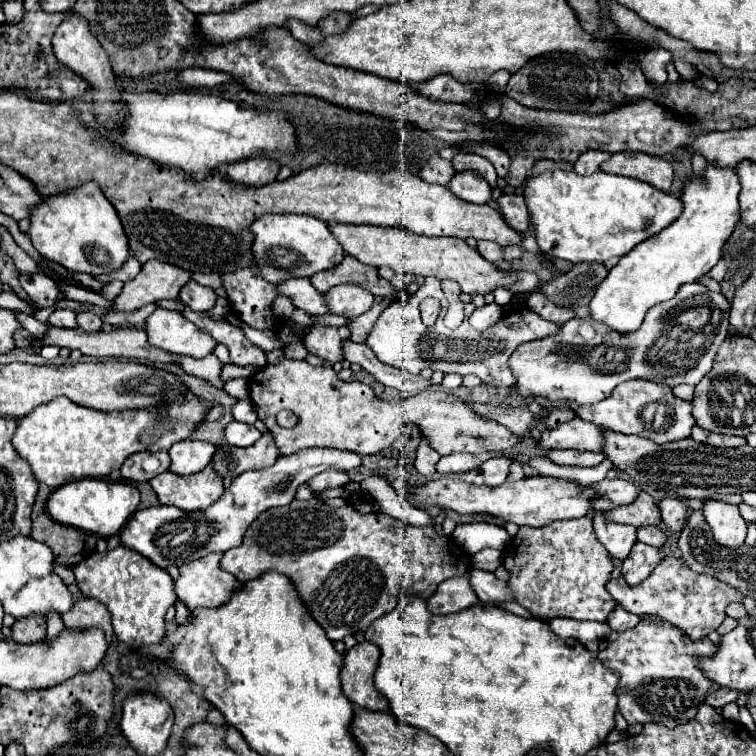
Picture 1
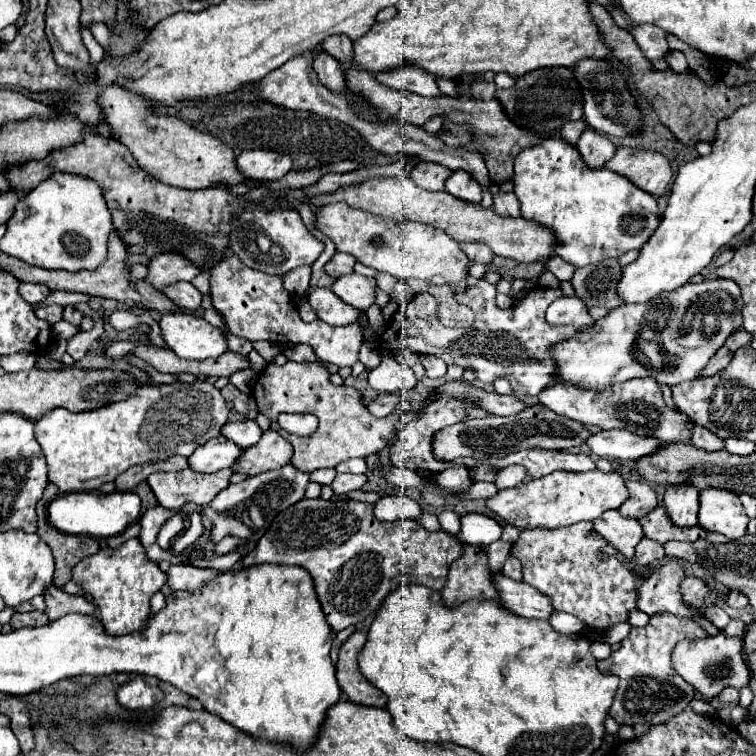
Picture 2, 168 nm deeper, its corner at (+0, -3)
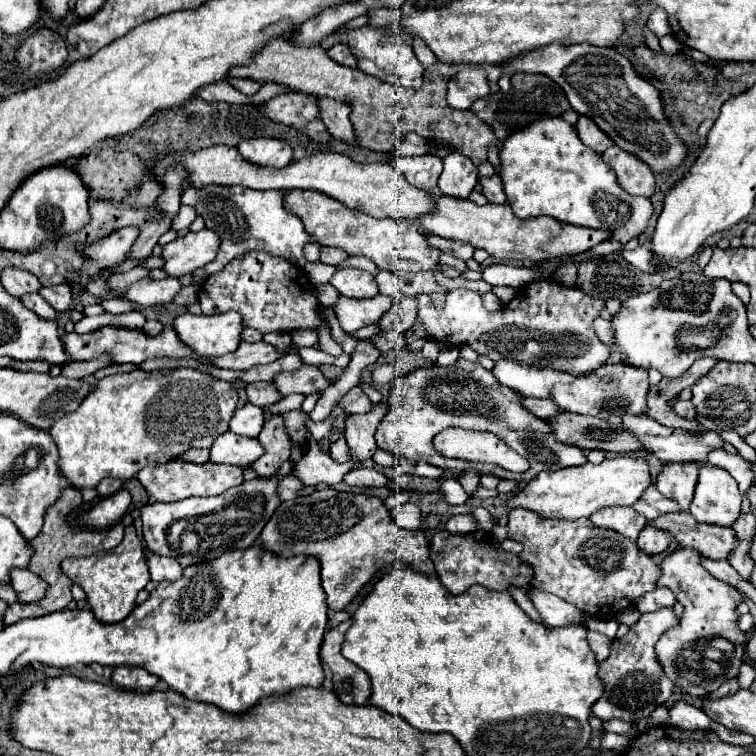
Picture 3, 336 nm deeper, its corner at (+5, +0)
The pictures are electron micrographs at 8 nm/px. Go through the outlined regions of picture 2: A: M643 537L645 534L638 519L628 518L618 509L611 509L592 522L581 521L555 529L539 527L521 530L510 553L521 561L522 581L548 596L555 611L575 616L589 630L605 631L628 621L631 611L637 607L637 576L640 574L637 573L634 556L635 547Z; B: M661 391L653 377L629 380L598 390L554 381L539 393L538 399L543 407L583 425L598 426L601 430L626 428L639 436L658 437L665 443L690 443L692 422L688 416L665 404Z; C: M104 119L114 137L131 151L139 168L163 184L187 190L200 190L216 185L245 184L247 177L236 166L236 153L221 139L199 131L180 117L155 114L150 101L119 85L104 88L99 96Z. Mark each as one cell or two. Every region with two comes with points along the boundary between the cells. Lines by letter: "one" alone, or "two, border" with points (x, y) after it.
A: two, border (592, 522), (592, 527), (604, 539), (622, 555), (633, 559)
B: one
C: one

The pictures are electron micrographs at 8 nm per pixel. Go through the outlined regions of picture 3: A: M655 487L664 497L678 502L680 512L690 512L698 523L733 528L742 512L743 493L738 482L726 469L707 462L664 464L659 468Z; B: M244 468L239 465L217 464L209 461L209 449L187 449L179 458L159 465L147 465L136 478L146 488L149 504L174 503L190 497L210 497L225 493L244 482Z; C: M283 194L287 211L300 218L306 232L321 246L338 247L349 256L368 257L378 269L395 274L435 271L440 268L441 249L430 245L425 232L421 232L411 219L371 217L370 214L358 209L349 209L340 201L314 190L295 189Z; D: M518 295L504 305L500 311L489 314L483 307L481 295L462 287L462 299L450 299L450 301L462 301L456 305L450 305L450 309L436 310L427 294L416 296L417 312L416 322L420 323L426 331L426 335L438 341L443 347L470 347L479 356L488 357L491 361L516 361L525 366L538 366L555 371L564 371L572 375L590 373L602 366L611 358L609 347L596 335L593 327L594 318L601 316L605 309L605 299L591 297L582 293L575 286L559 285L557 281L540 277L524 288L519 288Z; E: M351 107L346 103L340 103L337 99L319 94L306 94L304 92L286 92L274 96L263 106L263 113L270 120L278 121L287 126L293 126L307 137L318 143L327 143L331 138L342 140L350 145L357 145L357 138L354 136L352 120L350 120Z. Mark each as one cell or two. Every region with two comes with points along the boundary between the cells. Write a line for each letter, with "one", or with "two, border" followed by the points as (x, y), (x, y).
A: two, border (699, 464), (697, 481), (688, 508), (689, 511)
B: two, border (178, 458), (185, 462), (195, 463), (208, 460)
C: one
D: one
E: two, border (313, 95), (318, 106), (318, 116), (331, 137)

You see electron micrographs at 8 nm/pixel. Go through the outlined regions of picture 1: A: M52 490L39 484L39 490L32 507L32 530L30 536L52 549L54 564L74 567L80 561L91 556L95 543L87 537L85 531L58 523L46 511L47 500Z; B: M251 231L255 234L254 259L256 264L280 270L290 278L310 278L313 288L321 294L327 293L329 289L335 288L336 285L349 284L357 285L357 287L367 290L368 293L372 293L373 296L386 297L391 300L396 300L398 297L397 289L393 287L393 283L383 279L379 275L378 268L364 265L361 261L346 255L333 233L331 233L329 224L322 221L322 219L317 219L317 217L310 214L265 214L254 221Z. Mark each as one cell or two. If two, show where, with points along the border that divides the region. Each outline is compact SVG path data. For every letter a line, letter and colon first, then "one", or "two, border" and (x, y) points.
A: one
B: two, border (346, 255), (332, 268), (316, 272), (309, 277)

